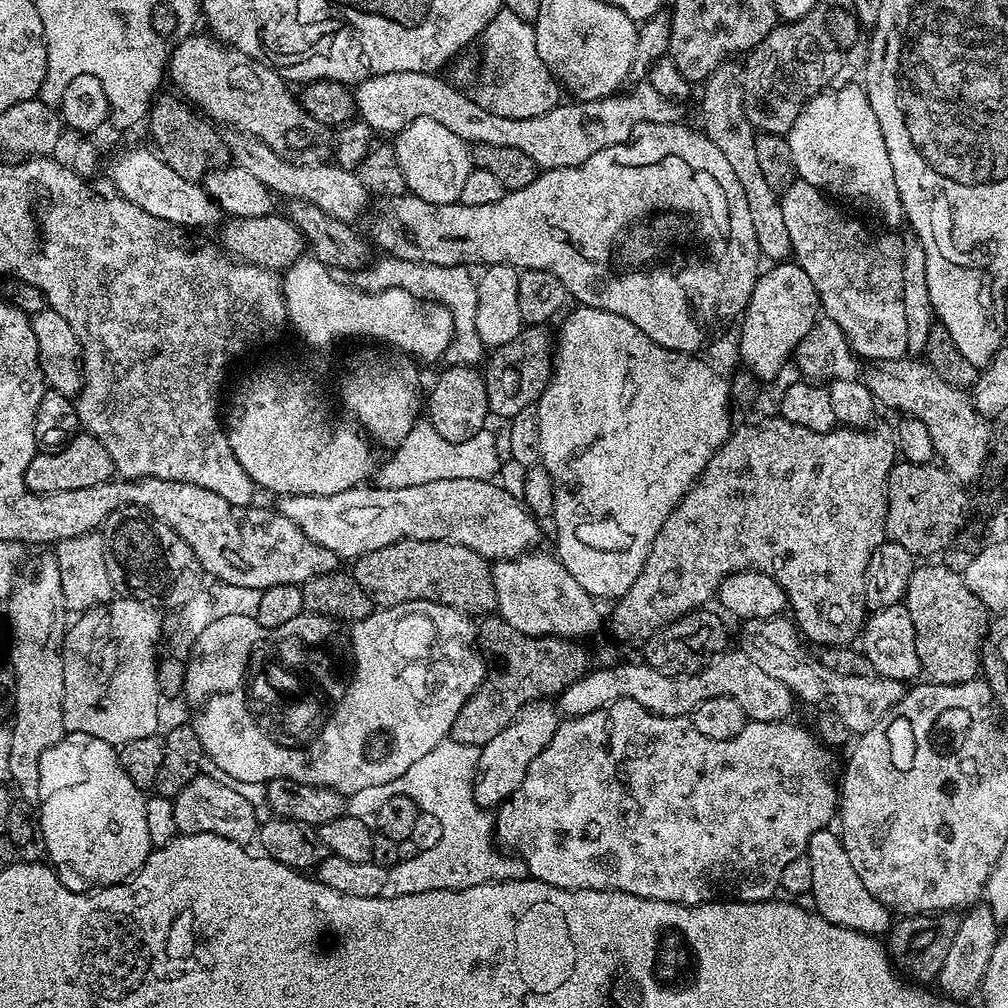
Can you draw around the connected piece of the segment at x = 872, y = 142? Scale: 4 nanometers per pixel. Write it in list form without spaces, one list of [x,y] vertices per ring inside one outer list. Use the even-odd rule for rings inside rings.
[[[859,83],[819,92],[800,111],[786,139],[799,179],[837,201],[845,200],[869,212],[889,229],[899,229],[899,224],[905,223],[902,200],[894,186],[894,166],[886,154],[886,138],[882,138],[882,126],[878,126],[868,94]]]

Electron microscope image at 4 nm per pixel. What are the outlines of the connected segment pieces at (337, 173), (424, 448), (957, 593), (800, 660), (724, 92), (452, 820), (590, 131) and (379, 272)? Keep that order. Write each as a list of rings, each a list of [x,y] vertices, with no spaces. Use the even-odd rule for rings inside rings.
[[[235,130],[227,133],[226,143],[231,163],[249,174],[254,174],[254,178],[258,178],[258,182],[262,182],[277,197],[305,200],[318,206],[318,210],[326,210],[326,214],[349,222],[356,222],[368,208],[370,199],[368,188],[362,186],[362,182],[351,168],[341,168],[335,162],[302,164],[287,160],[274,154],[274,150],[266,146],[266,142],[258,142],[258,138]]]
[[[426,418],[416,421],[416,425],[406,434],[402,443],[395,445],[392,458],[375,475],[377,488],[405,488],[422,486],[426,482],[438,482],[442,478],[474,478],[492,480],[496,472],[496,436],[491,430],[474,434],[466,442],[446,442],[438,430]]]
[[[940,562],[913,567],[903,605],[914,622],[920,671],[934,684],[965,684],[981,675],[980,651],[990,613],[966,586],[963,575]]]
[[[783,615],[774,618],[754,618],[743,621],[740,627],[739,651],[755,662],[770,678],[782,682],[791,690],[797,701],[805,700],[813,704],[813,709],[834,710],[842,722],[854,734],[870,730],[874,722],[878,722],[898,702],[902,702],[906,691],[905,681],[891,680],[885,676],[851,676],[838,674],[838,670],[830,670],[830,666],[822,666],[819,655],[807,652],[795,623]],[[805,648],[805,649],[804,649]]]
[[[739,63],[719,64],[703,81],[700,92],[700,124],[704,136],[722,150],[726,163],[734,169],[738,177],[738,188],[746,194],[746,206],[750,209],[750,222],[754,226],[754,238],[758,238],[761,257],[772,262],[784,262],[792,256],[790,234],[786,230],[786,221],[782,218],[780,196],[766,182],[758,163],[758,153],[754,151],[754,142],[758,135],[750,118],[746,118],[744,109],[744,82]]]
[[[451,738],[440,741],[434,750],[423,755],[406,774],[402,774],[394,782],[386,785],[387,795],[405,796],[415,802],[420,811],[434,814],[442,822],[442,840],[432,850],[422,850],[412,854],[412,857],[401,859],[399,864],[388,869],[386,886],[382,886],[382,896],[386,898],[402,898],[408,894],[422,894],[430,890],[458,890],[479,884],[497,884],[503,880],[529,879],[526,862],[522,862],[515,854],[500,854],[496,856],[494,847],[494,816],[489,809],[480,807],[474,798],[472,783],[476,777],[476,767],[480,757],[480,748],[463,744]]]
[[[395,72],[364,80],[354,88],[359,119],[365,120],[373,133],[395,134],[418,118],[434,118],[469,145],[514,146],[534,158],[540,170],[578,166],[590,154],[629,140],[640,124],[674,124],[681,119],[677,101],[658,94],[649,82],[637,83],[629,92],[624,90],[605,100],[561,102],[538,118],[502,118],[502,114],[490,114],[455,83],[447,84],[438,77],[430,72]]]
[[[384,254],[371,266],[350,272],[348,283],[353,288],[359,288],[361,292],[381,292],[387,288],[401,288],[415,296],[431,298],[445,304],[450,310],[452,321],[456,327],[456,333],[452,335],[452,341],[446,353],[447,359],[450,358],[449,361],[452,362],[467,362],[469,365],[476,366],[485,359],[486,349],[482,338],[478,338],[478,330],[476,329],[476,319],[478,318],[477,277],[471,276],[468,272],[471,271],[462,264],[434,266],[433,264],[410,262],[406,258]]]

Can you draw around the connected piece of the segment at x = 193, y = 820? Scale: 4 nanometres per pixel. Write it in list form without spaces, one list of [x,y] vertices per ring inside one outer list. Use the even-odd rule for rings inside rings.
[[[198,775],[189,782],[182,791],[173,799],[174,823],[178,825],[178,833],[181,836],[190,834],[218,834],[218,838],[226,838],[235,844],[251,845],[258,836],[258,819],[256,820],[256,808],[248,801],[249,797],[238,790],[230,790],[230,786],[221,786],[214,782],[214,778]]]

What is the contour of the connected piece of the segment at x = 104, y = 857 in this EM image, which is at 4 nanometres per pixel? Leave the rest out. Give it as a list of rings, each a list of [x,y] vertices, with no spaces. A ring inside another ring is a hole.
[[[81,732],[67,733],[46,754],[42,754],[42,762],[38,764],[38,811],[40,813],[40,825],[42,826],[42,838],[46,842],[48,851],[47,859],[54,869],[60,881],[67,888],[80,890],[85,887],[84,880],[88,886],[107,886],[110,884],[123,884],[125,880],[131,880],[139,872],[141,866],[146,862],[146,858],[152,853],[153,846],[150,842],[150,834],[146,827],[146,796],[134,782],[130,782],[130,774],[122,770],[119,751],[113,745],[102,742],[102,738],[94,738],[90,734]]]

